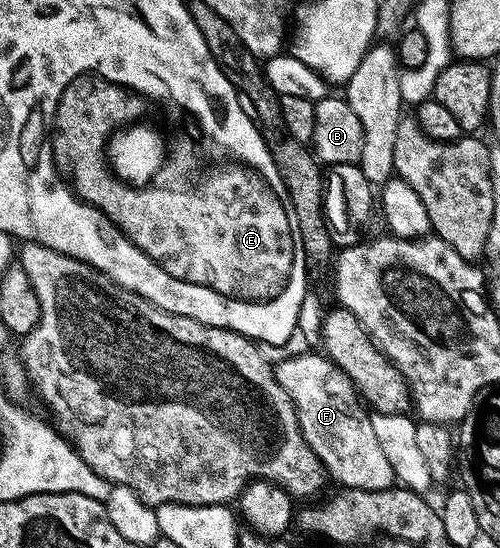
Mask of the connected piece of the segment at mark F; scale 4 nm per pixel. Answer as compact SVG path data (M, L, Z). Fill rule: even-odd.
M321 352L297 354L276 363L275 377L291 396L303 436L332 481L363 490L387 490L394 485L391 463L375 438L371 417L357 407L359 398L352 383L334 362Z

